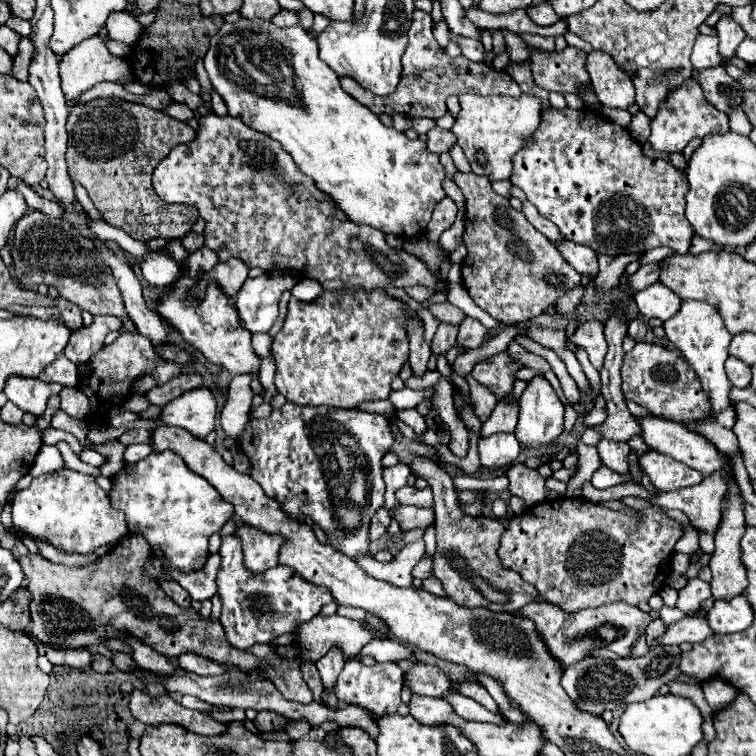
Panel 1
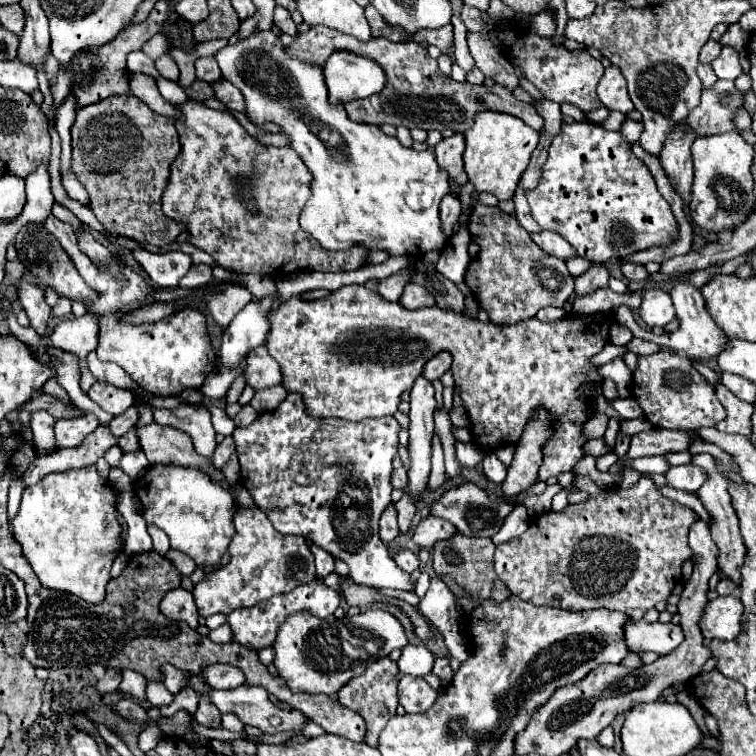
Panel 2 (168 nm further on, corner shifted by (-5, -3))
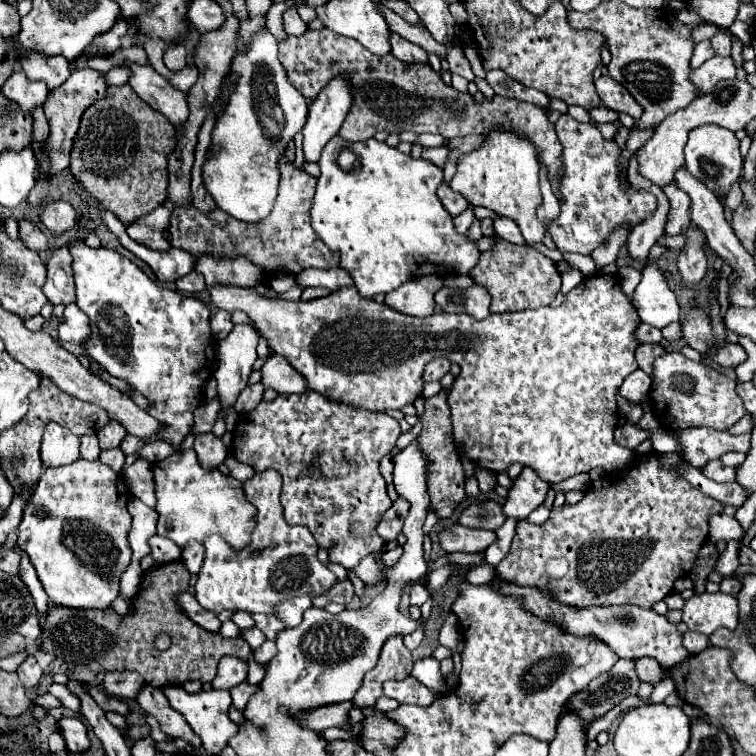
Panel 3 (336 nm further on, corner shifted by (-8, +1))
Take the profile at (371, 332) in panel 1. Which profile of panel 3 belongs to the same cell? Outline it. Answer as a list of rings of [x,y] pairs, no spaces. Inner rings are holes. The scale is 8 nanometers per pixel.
[[[598,275],[592,277],[586,285],[578,285],[574,291],[570,291],[564,299],[564,303],[560,307],[540,307],[534,311],[518,311],[518,313],[498,313],[498,315],[488,315],[484,321],[476,321],[466,313],[434,313],[430,317],[424,319],[416,319],[412,315],[400,315],[398,311],[392,311],[386,303],[376,303],[370,297],[362,297],[358,295],[356,287],[342,287],[326,297],[320,299],[310,299],[310,301],[284,301],[284,299],[272,299],[272,297],[264,297],[258,295],[250,289],[244,287],[210,287],[210,299],[218,309],[224,311],[234,311],[234,309],[242,309],[244,313],[248,313],[248,317],[252,319],[252,323],[256,325],[256,329],[260,331],[260,335],[268,341],[268,347],[282,355],[300,375],[304,375],[308,387],[320,395],[324,395],[326,399],[332,399],[336,403],[344,403],[348,407],[356,407],[356,409],[366,409],[366,411],[388,411],[388,409],[402,409],[404,405],[412,403],[416,397],[422,395],[422,371],[426,367],[428,361],[436,359],[436,357],[446,357],[452,363],[460,365],[460,375],[456,377],[450,393],[448,393],[448,405],[450,405],[450,419],[454,425],[454,443],[456,445],[464,445],[464,455],[474,461],[478,467],[484,467],[488,471],[500,473],[506,471],[510,463],[522,463],[526,467],[532,467],[544,481],[548,481],[550,485],[560,483],[564,479],[570,479],[578,473],[588,473],[594,467],[602,467],[606,471],[620,471],[626,469],[626,463],[630,465],[634,461],[634,451],[620,447],[614,443],[612,435],[614,429],[618,425],[618,411],[616,411],[616,399],[614,393],[616,389],[622,385],[622,381],[634,371],[638,369],[638,363],[634,359],[634,349],[638,347],[638,341],[634,339],[634,331],[640,323],[640,317],[636,315],[634,305],[628,301],[628,297],[622,293],[620,289],[620,279],[616,275]]]

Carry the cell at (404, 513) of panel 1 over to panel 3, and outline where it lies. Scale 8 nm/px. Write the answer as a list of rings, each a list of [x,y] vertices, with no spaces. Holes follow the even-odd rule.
[[[450,525],[438,533],[440,547],[448,553],[464,551],[464,553],[480,553],[496,539],[494,531],[486,529],[468,529],[462,525]]]

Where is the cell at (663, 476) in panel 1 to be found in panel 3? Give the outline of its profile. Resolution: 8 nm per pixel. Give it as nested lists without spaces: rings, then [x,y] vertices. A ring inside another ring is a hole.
[[[720,459],[708,461],[708,463],[704,465],[702,473],[704,473],[708,479],[720,481],[720,483],[730,483],[730,481],[734,481],[734,477],[736,477],[736,469],[726,467],[724,463],[720,463]]]

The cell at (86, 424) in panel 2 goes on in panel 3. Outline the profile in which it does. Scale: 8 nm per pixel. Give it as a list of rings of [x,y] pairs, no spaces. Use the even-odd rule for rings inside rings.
[[[82,435],[80,437],[80,457],[86,461],[94,461],[100,455],[100,447],[98,447],[98,439],[96,435]]]

